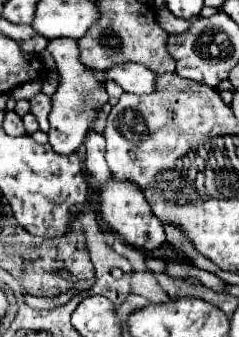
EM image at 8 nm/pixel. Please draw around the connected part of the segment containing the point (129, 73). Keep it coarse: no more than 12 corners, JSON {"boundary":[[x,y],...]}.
{"boundary":[[138,63],[112,67],[106,81],[124,91],[148,95],[156,87],[156,73]]}

